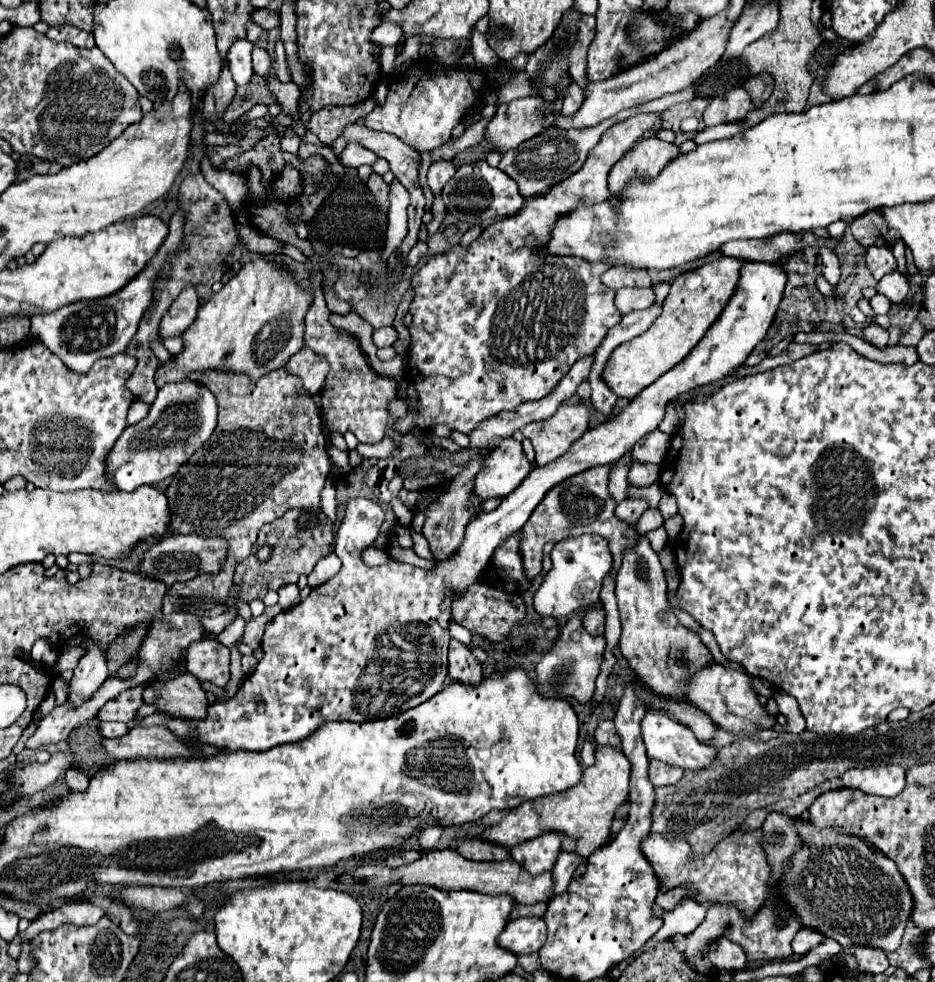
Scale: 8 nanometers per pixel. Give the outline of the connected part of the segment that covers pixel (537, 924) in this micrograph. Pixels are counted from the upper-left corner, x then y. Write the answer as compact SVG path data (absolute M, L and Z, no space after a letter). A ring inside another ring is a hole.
M526 917L526 919L510 921L510 925L506 925L502 935L498 937L498 943L520 957L520 955L538 951L544 945L546 935L548 935L548 929L542 919Z

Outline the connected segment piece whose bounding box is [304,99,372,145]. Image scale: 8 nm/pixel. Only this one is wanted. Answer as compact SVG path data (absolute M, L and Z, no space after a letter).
M370 99L358 105L322 107L310 115L304 127L314 135L318 135L324 145L330 145L344 131L346 125L356 123L364 113L370 113L370 111L372 111Z

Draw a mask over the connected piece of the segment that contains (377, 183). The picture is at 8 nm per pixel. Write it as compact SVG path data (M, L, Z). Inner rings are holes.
M372 173L366 185L368 185L368 189L374 193L380 209L388 209L388 205L390 205L390 203L388 203L388 185L384 183L384 179L382 179L378 173Z

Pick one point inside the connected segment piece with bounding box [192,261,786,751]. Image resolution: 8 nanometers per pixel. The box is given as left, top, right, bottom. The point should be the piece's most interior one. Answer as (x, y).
(370, 643)

